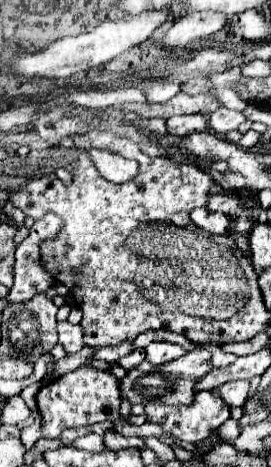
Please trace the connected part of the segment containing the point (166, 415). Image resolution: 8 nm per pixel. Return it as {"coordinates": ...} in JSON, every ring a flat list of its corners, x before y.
{"coordinates":[[198,392,194,396,194,402,188,406,186,404,146,404,146,416,150,422,164,426,166,432,176,434,182,442,198,444,204,438,208,438,222,422,226,422,230,418,230,410,228,410,228,404,222,398,216,398,212,392]]}

